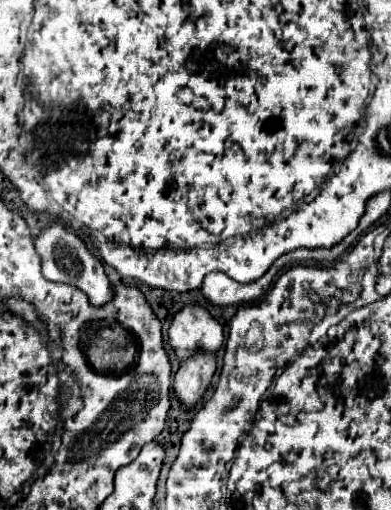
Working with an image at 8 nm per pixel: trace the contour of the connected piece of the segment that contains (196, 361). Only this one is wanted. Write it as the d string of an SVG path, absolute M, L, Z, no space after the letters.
M198 353L182 361L178 373L174 375L174 393L182 407L192 411L204 397L204 391L210 385L210 379L216 369L216 357Z

